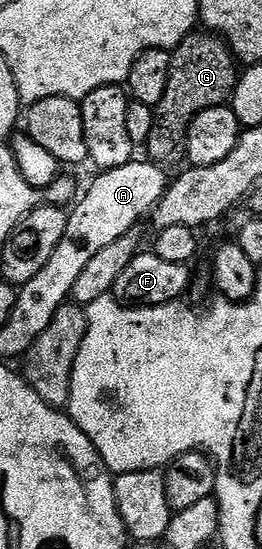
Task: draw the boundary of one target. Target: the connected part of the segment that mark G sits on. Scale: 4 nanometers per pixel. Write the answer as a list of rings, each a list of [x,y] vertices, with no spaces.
[[[196,30],[185,37],[171,52],[169,86],[165,86],[165,98],[155,108],[153,134],[147,139],[146,155],[160,166],[182,161],[187,154],[187,131],[193,118],[203,108],[224,107],[240,75],[235,55],[223,37],[206,30]]]

